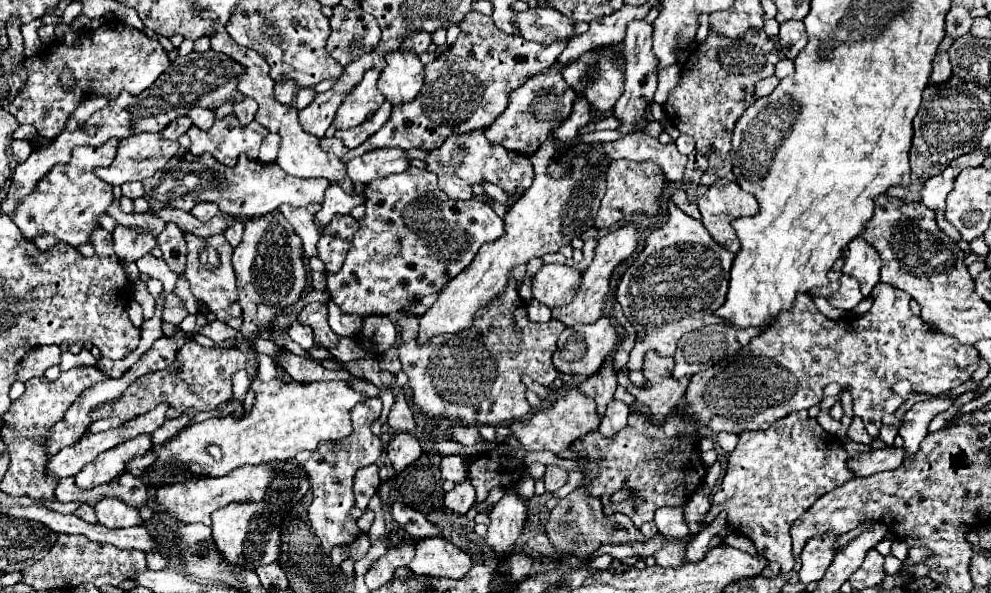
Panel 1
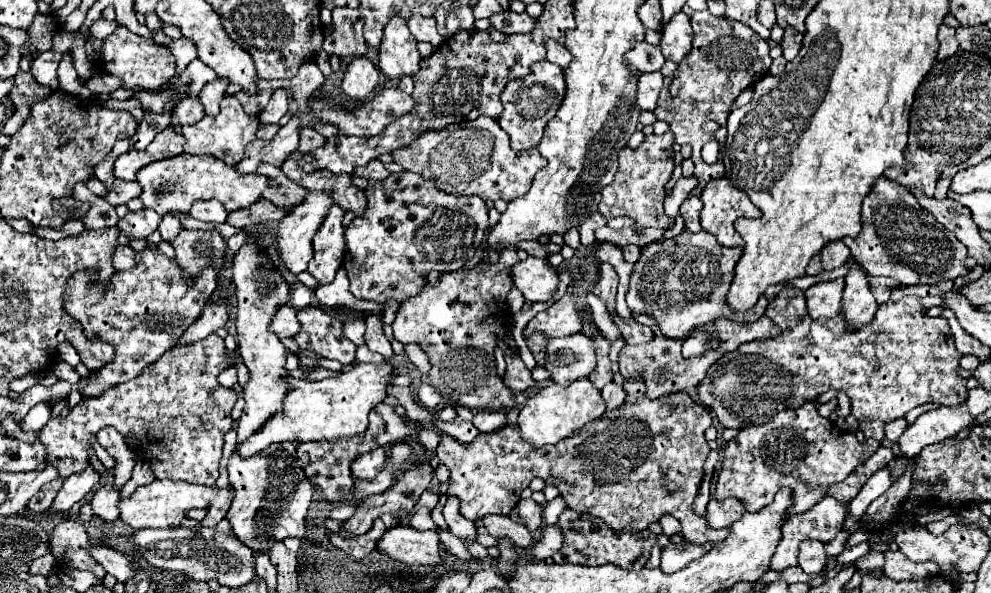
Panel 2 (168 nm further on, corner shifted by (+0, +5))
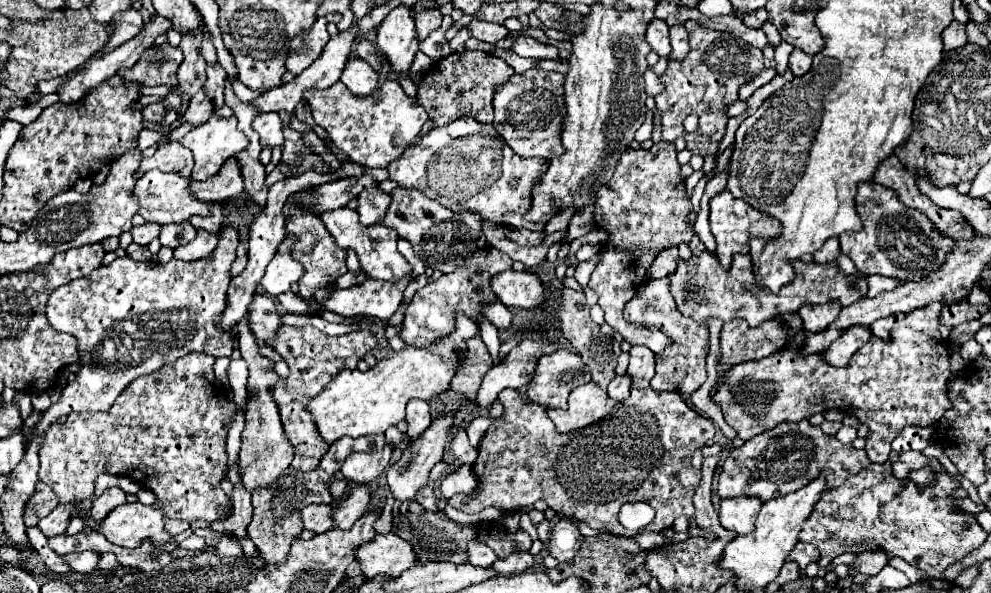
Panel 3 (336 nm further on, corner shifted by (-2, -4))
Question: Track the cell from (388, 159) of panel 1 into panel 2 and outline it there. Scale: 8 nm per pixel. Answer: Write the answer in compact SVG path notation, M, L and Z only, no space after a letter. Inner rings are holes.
M373 159L371 163L367 163L367 167L359 167L359 171L355 171L355 175L363 177L363 179L373 179L373 181L383 181L389 177L389 171L385 169L385 165L377 159Z

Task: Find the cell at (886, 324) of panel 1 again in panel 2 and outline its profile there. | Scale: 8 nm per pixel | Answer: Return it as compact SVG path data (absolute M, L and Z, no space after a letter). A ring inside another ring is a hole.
M783 287L777 297L767 307L767 317L779 323L779 339L765 339L759 343L745 343L739 351L723 355L719 363L709 367L705 379L699 383L699 401L709 407L723 427L743 429L749 425L763 425L773 415L783 409L797 409L807 401L817 401L817 397L829 389L845 391L855 409L855 419L865 437L877 441L885 439L883 427L889 421L903 417L907 411L921 403L939 405L961 405L967 399L967 387L955 375L959 367L961 353L955 349L955 341L947 319L929 317L927 309L921 305L919 297L903 297L897 303L887 301L879 305L875 319L855 333L845 331L845 321L841 315L833 319L811 319L807 315L805 299L801 289Z

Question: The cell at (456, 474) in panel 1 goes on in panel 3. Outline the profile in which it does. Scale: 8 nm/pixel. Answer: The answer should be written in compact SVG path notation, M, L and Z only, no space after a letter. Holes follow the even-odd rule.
M461 466L461 468L457 468L455 472L451 472L451 474L447 474L447 476L443 478L439 488L441 488L441 492L443 492L445 498L451 498L451 496L457 494L457 492L467 494L467 492L471 492L475 486L477 486L477 480L475 480L475 476L473 476L471 466Z

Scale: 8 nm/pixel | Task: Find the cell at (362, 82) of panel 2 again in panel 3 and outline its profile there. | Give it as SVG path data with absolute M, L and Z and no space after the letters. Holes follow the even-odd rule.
M353 58L345 66L345 72L341 74L341 82L349 88L351 94L365 98L365 96L371 96L377 90L379 76L365 60Z

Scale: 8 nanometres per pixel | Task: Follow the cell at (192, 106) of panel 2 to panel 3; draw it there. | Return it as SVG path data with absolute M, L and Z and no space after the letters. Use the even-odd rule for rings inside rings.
M197 92L189 100L189 108L181 114L181 120L183 120L183 124L201 126L201 124L205 124L205 120L209 120L211 114L213 114L213 104L207 100L205 92Z

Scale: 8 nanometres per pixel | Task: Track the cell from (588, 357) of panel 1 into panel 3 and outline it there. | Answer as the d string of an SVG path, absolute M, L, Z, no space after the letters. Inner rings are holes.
M561 348L537 360L527 396L531 402L565 410L571 390L585 382L591 382L591 372L585 368L581 356Z

